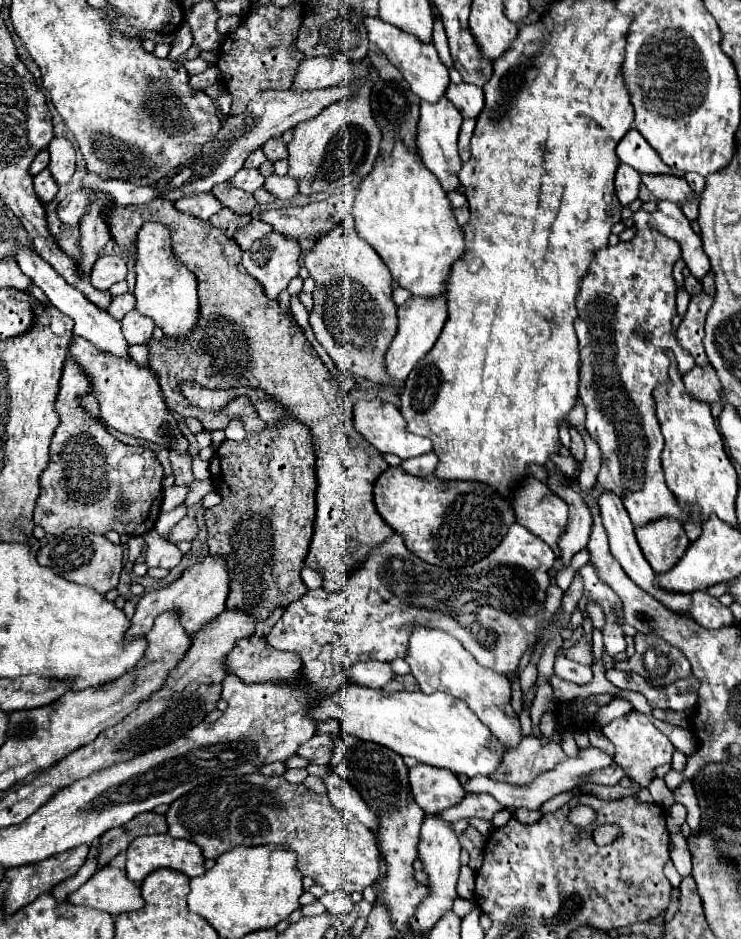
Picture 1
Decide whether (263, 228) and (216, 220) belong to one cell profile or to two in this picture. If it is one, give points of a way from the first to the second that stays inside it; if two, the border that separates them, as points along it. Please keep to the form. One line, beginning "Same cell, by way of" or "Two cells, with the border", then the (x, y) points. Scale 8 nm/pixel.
Two cells, with the border (234, 239), (235, 233), (238, 230), (242, 229), (243, 227), (246, 227), (252, 221), (253, 216)

